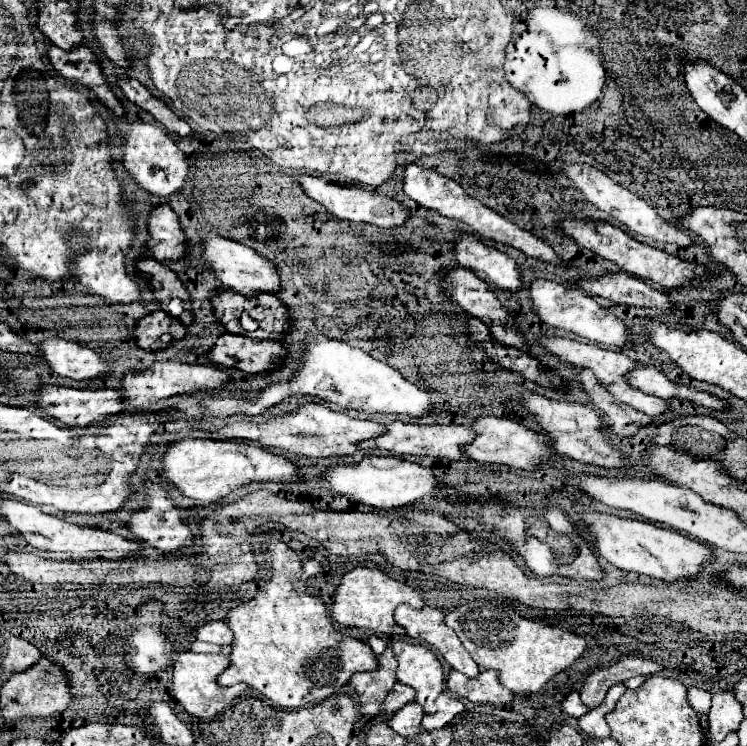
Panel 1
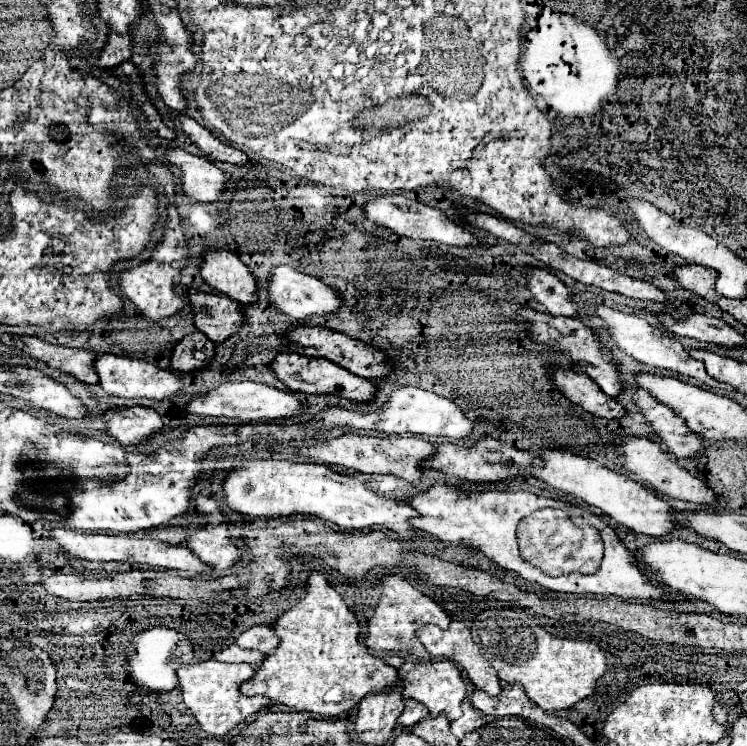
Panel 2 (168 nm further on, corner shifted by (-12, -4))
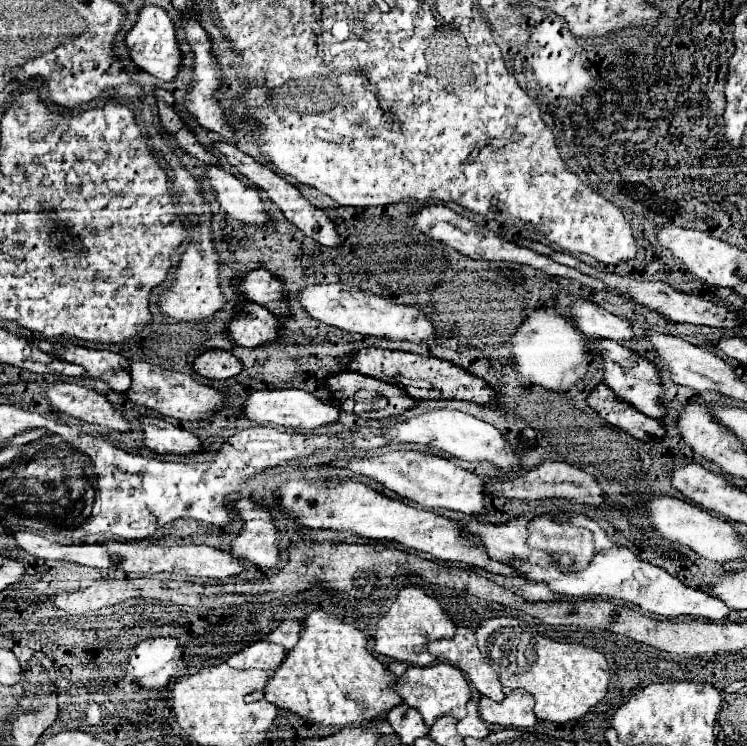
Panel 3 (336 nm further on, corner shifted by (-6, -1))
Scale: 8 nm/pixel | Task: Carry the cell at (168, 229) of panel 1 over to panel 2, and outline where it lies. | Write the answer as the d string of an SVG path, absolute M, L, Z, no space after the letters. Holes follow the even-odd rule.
M206 249L198 271L212 289L228 295L230 299L256 303L254 275L234 253L224 249Z

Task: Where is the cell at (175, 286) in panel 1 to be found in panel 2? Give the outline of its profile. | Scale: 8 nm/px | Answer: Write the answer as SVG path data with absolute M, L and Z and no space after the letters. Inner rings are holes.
M186 289L186 299L192 307L196 329L214 343L224 341L236 327L240 327L240 323L244 323L240 305L226 295Z

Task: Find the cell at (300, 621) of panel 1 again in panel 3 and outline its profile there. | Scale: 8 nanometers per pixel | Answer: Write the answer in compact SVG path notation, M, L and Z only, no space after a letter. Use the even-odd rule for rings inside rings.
M314 610L304 620L302 638L274 672L270 684L266 684L262 692L246 696L246 702L266 700L276 708L290 710L316 724L352 726L372 722L402 704L402 698L392 686L396 680L398 678L372 656L358 628L340 622L324 610Z

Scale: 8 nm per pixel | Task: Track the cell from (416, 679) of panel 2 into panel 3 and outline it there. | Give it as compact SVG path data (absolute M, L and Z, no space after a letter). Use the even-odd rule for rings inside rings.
M446 662L434 664L434 666L424 666L424 668L408 668L404 672L404 676L398 678L396 692L408 706L416 708L422 714L426 726L432 726L436 722L436 718L446 716L446 714L454 716L456 720L462 720L466 716L466 704L472 696L462 670L456 666L450 666Z

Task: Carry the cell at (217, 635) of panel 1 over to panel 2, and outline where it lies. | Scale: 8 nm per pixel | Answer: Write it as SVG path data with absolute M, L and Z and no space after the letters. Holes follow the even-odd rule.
M258 625L258 627L250 627L246 631L242 631L234 643L238 647L246 647L246 649L258 649L260 653L268 653L272 651L272 647L276 647L278 639L276 635L272 635L272 629L270 627L264 627L264 625Z

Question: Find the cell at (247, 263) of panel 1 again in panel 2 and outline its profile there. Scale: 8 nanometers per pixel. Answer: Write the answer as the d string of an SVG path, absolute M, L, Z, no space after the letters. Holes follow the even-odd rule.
M276 265L272 267L270 279L268 279L268 297L270 305L280 309L282 313L294 317L294 319L306 319L310 315L326 315L326 313L336 313L340 307L340 295L326 287L320 279L304 275L290 265Z

